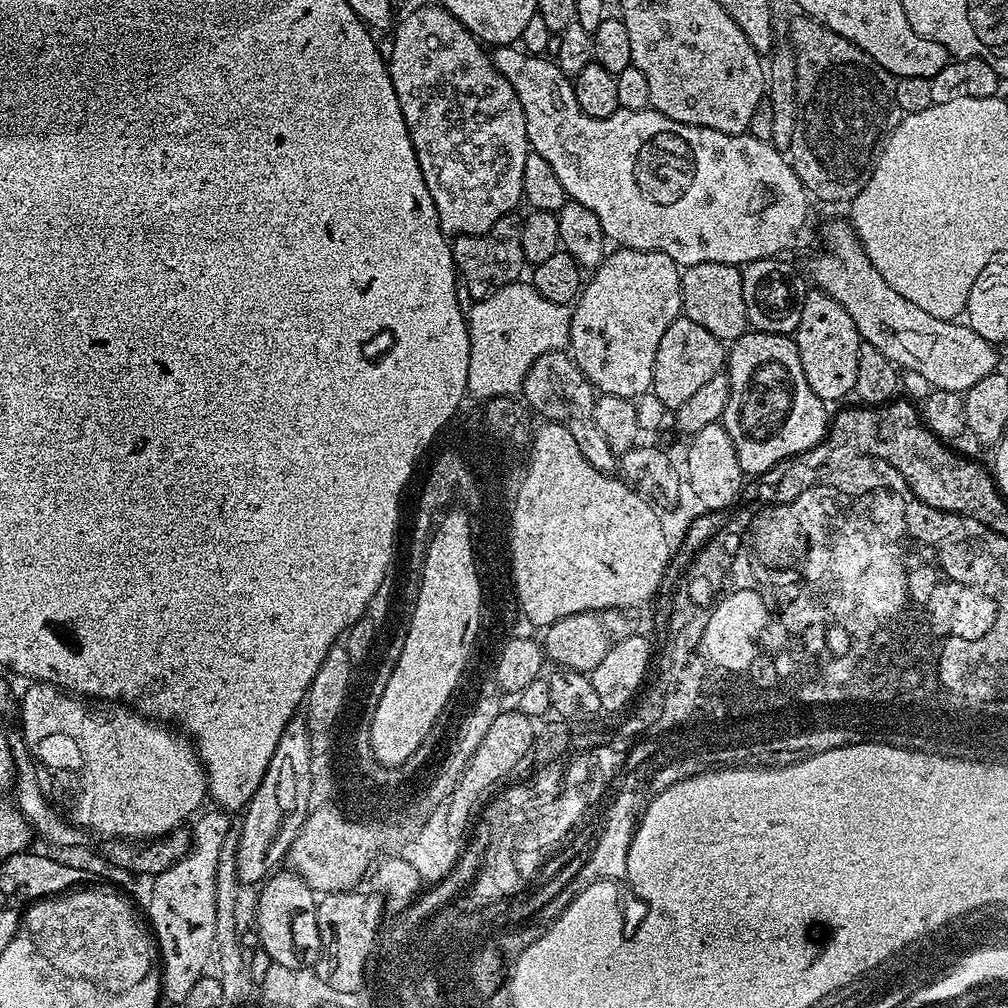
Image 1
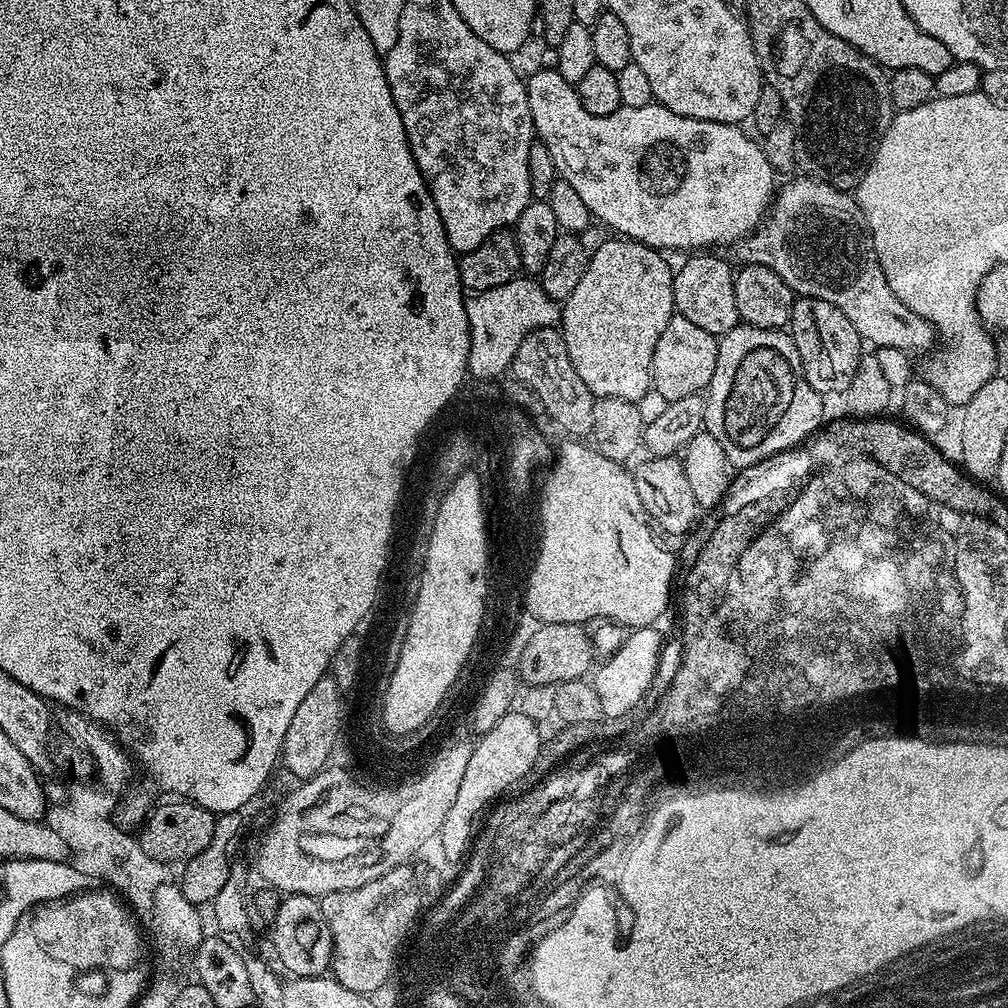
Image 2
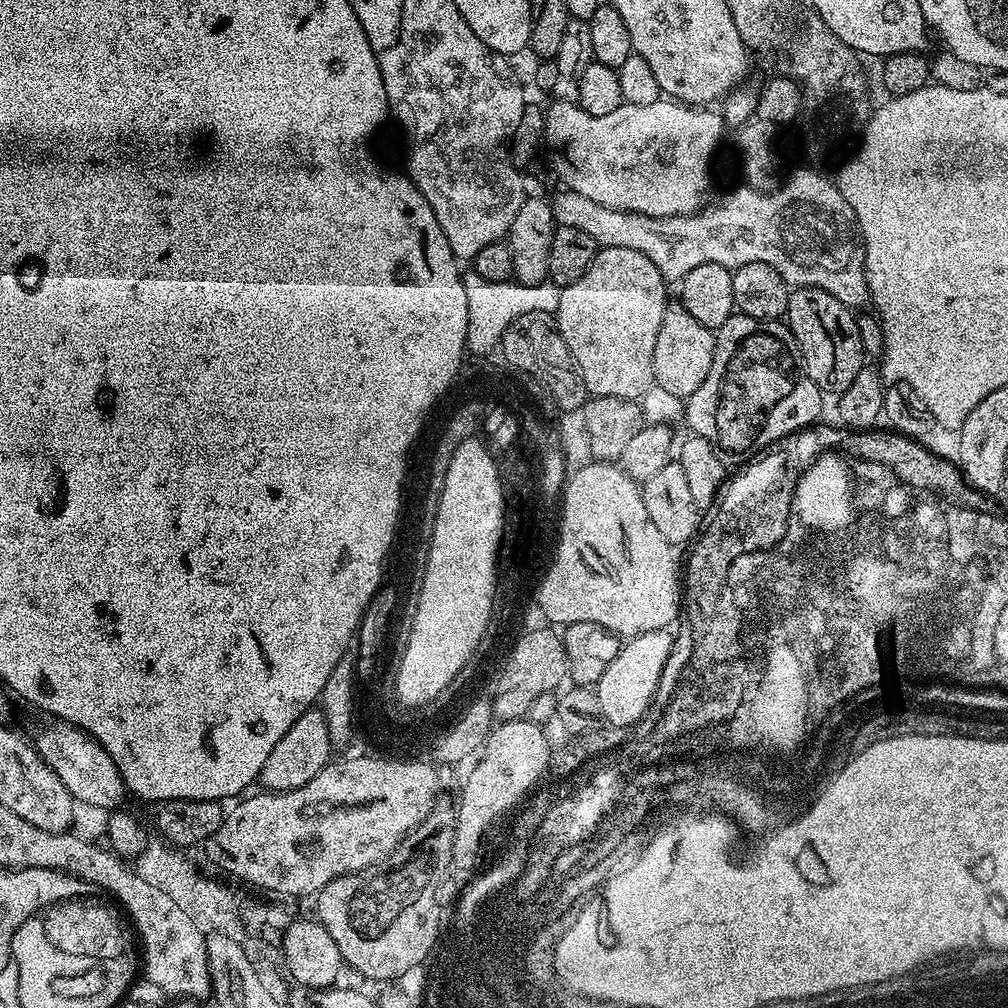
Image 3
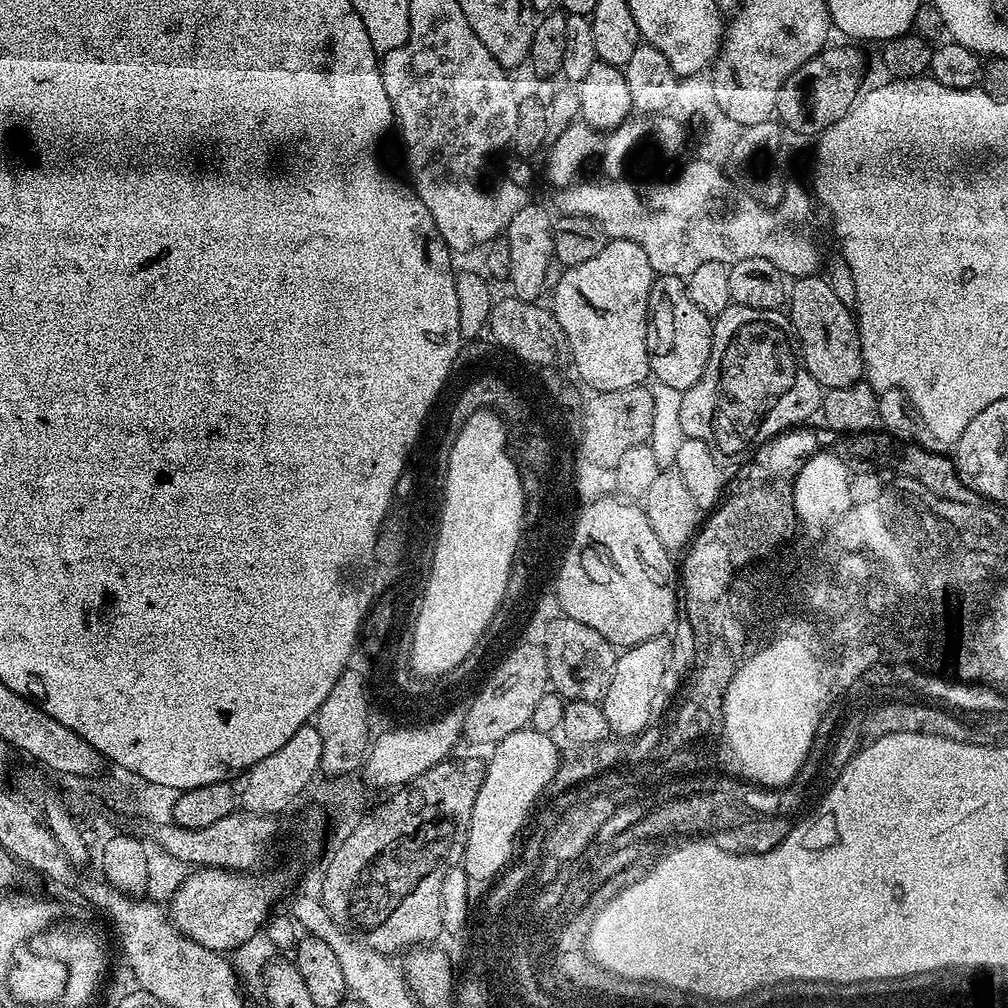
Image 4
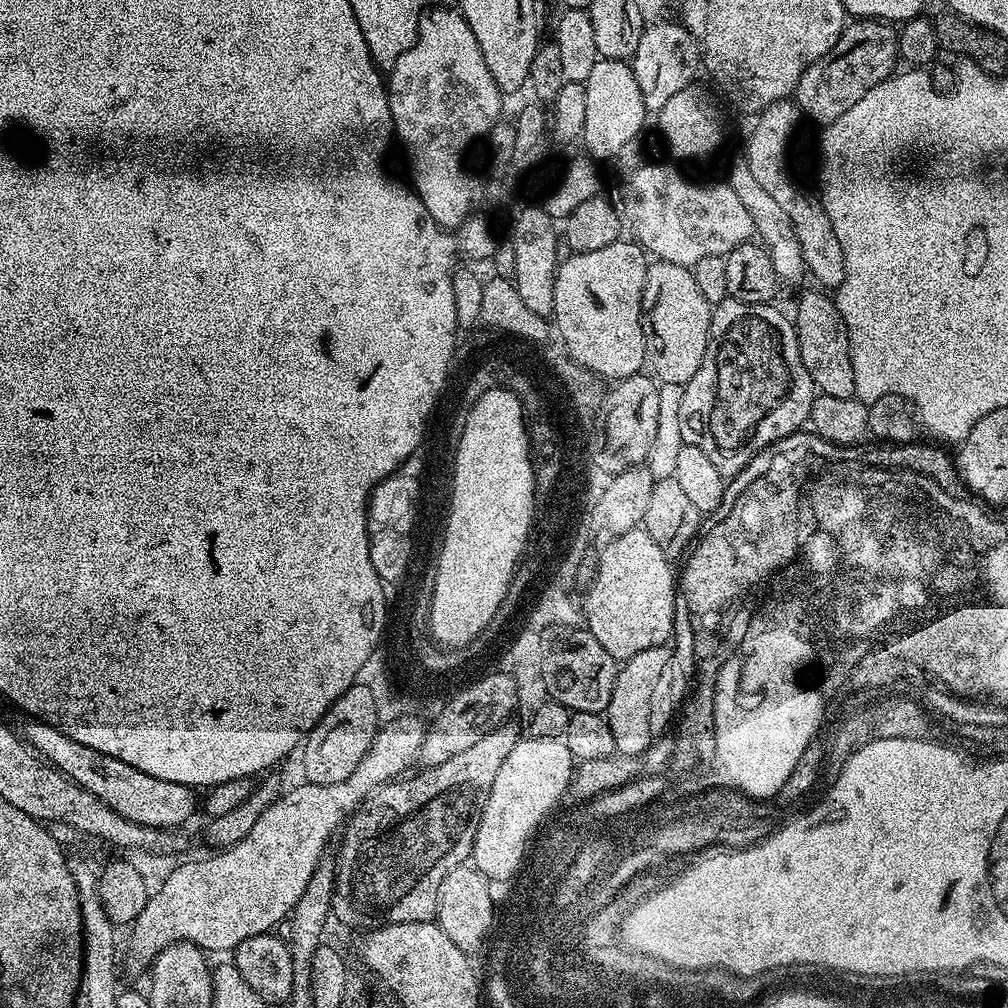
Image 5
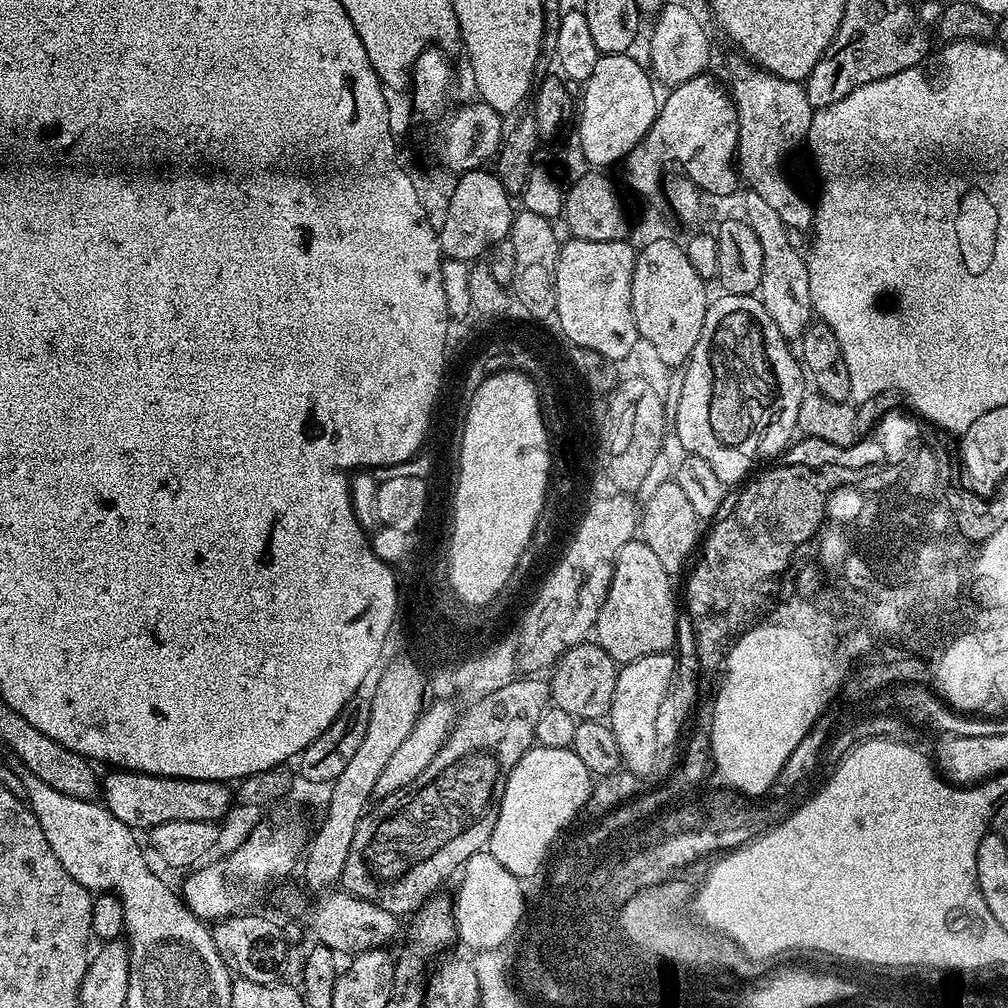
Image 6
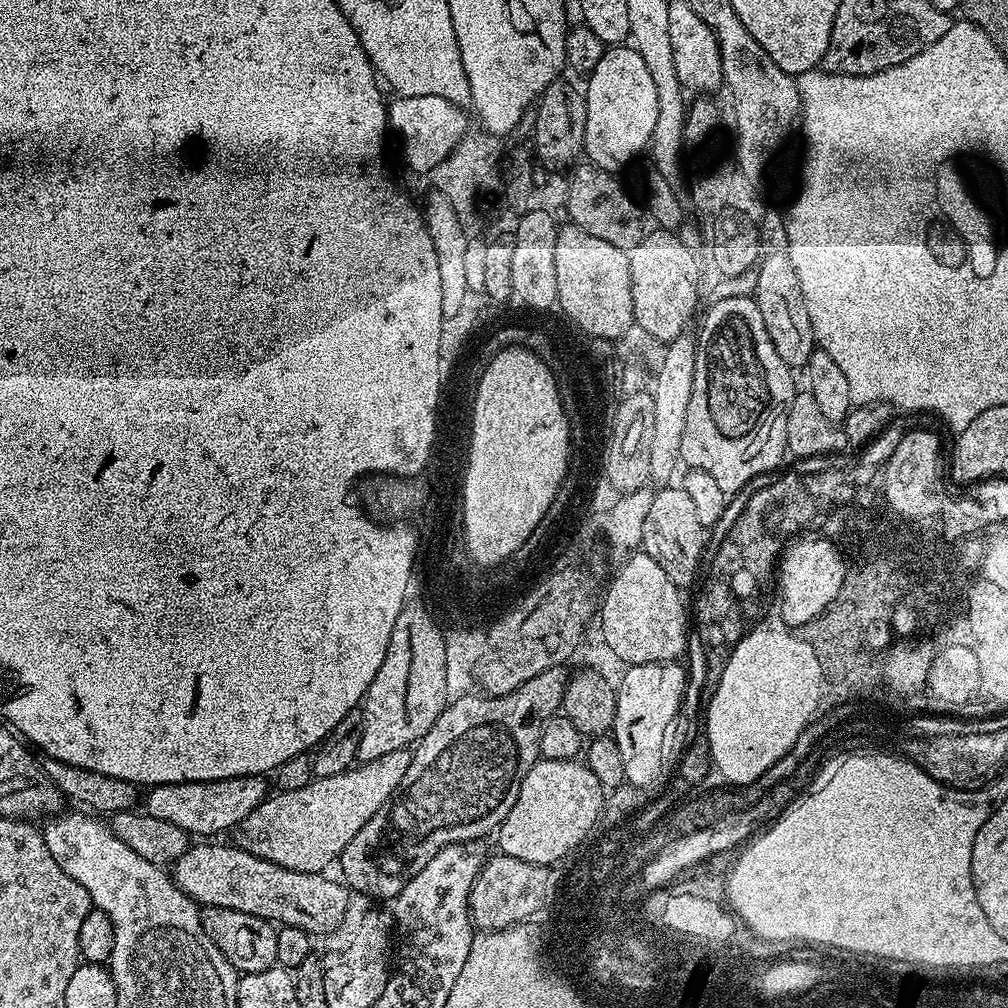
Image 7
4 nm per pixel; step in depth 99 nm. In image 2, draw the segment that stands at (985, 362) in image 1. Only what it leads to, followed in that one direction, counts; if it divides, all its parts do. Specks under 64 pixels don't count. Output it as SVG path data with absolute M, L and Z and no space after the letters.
M799 179L790 181L785 188L783 185L775 193L770 214L765 215L760 225L735 245L734 251L741 256L741 261L774 270L774 274L778 274L778 278L782 278L797 297L822 298L822 302L838 306L838 310L850 318L854 330L858 330L861 341L868 343L869 340L876 348L897 347L909 354L924 352L928 347L931 349L938 340L936 330L930 322L926 322L926 318L914 315L910 306L906 306L894 290L890 290L890 282L886 282L886 274L882 274L882 266L876 261L868 225L864 223L855 195L821 180Z

